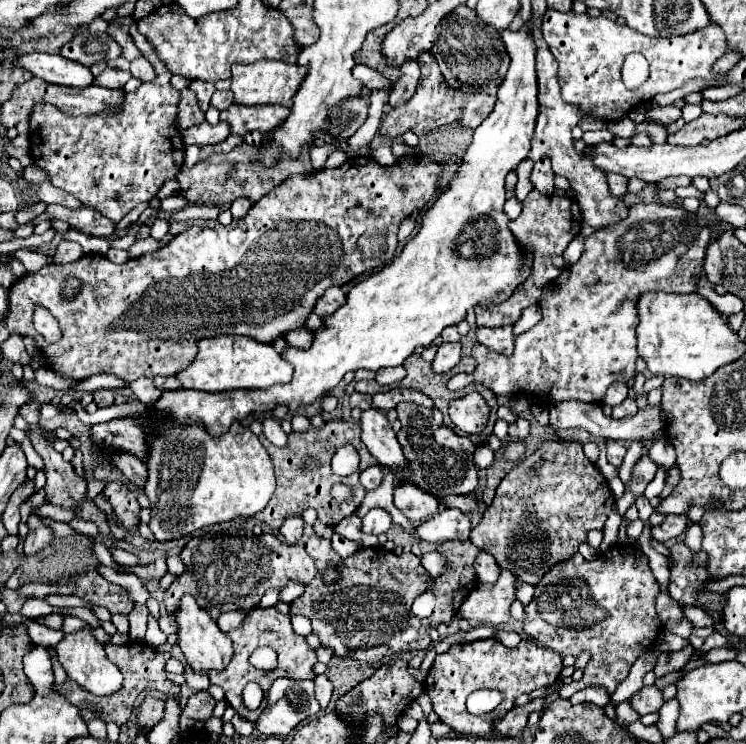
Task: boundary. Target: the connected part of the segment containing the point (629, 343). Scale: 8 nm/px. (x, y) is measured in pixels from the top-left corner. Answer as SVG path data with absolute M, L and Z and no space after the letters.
M661 203L633 205L623 223L593 231L593 235L585 239L581 259L543 289L539 301L543 319L527 333L515 337L513 357L489 351L481 343L475 345L473 357L477 359L477 369L473 371L473 379L481 381L495 395L529 395L545 397L547 401L581 399L585 403L597 403L611 383L627 383L635 375L635 327L639 325L637 299L647 291L659 289L667 293L693 293L701 279L705 249L719 237L719 231L723 231L723 221L707 221L683 207L669 207Z

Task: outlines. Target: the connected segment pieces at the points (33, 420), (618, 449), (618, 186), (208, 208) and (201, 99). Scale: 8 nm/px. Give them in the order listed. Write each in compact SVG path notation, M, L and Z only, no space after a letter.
M33 401L28 403L27 405L23 405L21 409L19 409L19 414L23 419L26 420L28 424L37 424L39 423L39 408L41 403L39 401Z
M607 441L605 449L607 449L607 461L615 467L621 467L621 461L623 461L623 455L627 449L619 441Z
M605 173L607 181L609 181L609 191L615 193L615 197L623 197L627 193L627 179L623 175L615 175L615 173Z
M191 205L181 211L173 213L173 219L177 221L189 221L189 219L217 219L219 207L217 205Z
M191 81L189 87L195 91L199 107L205 113L209 108L211 95L215 93L215 85L209 83L209 81Z

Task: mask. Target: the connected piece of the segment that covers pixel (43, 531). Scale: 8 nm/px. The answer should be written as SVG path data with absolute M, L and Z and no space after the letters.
M33 507L31 509L31 515L29 515L29 535L23 543L23 549L25 549L25 555L35 555L39 549L43 549L45 545L49 545L53 541L53 529L49 529L47 525L43 525L43 517L37 515L37 509L39 507Z

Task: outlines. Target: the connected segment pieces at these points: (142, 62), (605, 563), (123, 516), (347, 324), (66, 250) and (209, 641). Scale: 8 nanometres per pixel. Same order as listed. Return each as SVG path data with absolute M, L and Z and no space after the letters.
M141 55L141 57L131 61L131 75L141 79L141 81L151 81L155 77L155 71L153 71L151 63Z
M613 545L609 551L601 553L601 559L585 561L581 553L555 565L549 573L543 575L539 585L535 587L533 601L525 607L525 633L541 647L549 647L557 653L569 655L569 651L587 651L591 660L584 668L580 682L563 684L559 695L569 699L573 693L585 687L605 687L609 697L615 687L627 677L633 661L643 653L641 641L655 639L661 627L661 619L655 611L655 597L659 595L659 585L649 569L649 559L637 545Z
M113 481L105 487L103 497L113 505L115 509L115 519L123 529L137 529L139 523L139 503L135 499L135 493L131 491L131 487L127 483L121 481Z
M527 27L519 29L517 33L505 29L501 37L511 57L511 65L505 75L505 81L497 91L497 105L493 113L475 129L473 143L469 145L461 167L449 181L447 189L443 189L435 199L435 203L425 211L419 233L407 241L403 251L389 265L385 265L381 271L371 273L367 279L351 287L347 295L347 303L339 307L333 315L325 317L325 325L327 325L325 329L317 329L313 333L313 345L307 351L287 347L283 359L295 367L293 379L287 385L273 385L269 389L237 389L227 393L205 393L193 389L165 391L163 397L151 407L155 407L161 413L173 413L177 423L193 423L201 419L207 431L213 437L219 437L231 427L233 421L247 419L251 413L271 411L279 403L295 411L299 405L309 405L321 399L343 379L347 371L357 371L357 369L377 371L381 367L401 365L413 353L415 347L419 345L429 347L445 327L459 325L465 319L467 309L477 305L487 309L491 305L509 299L513 289L517 289L531 273L531 253L517 243L517 239L513 237L507 225L509 217L503 211L503 203L505 203L503 185L505 185L505 175L513 171L529 153L529 143L533 139L539 103L537 103L535 43L527 33Z
M61 241L59 247L57 247L57 253L53 255L53 261L55 261L55 263L69 263L69 261L79 259L81 255L83 255L81 245L71 243L71 241Z
M185 595L181 599L181 609L177 611L177 623L179 623L179 641L177 645L181 647L183 655L185 655L185 661L187 665L193 669L193 671L223 671L231 657L233 657L233 645L229 641L229 635L225 635L217 623L209 617L209 613L205 613L201 607L197 607L197 603L193 601L193 597Z

